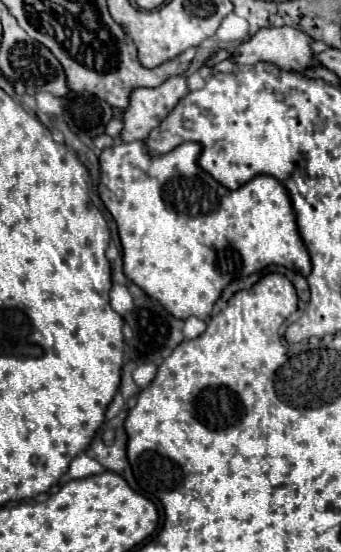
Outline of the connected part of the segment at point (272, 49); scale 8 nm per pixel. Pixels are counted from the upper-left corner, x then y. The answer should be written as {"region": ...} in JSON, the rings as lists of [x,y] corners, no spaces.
{"region":[[[282,26],[282,28],[262,28],[258,30],[250,40],[242,42],[240,46],[234,48],[234,62],[238,66],[254,66],[256,62],[272,62],[282,70],[294,70],[294,72],[306,72],[308,68],[312,68],[312,38],[298,30],[298,28],[290,28],[290,26]]]}

